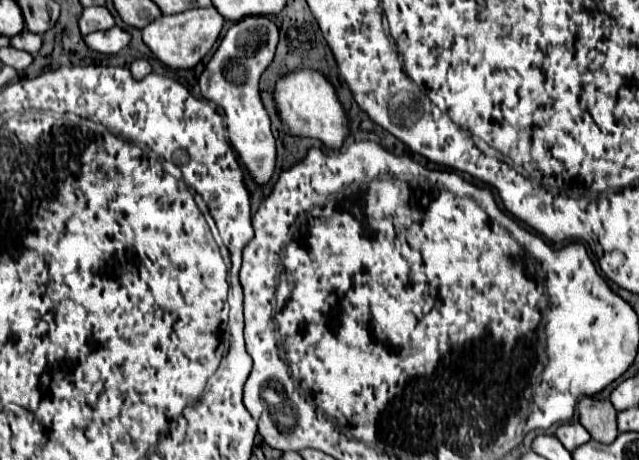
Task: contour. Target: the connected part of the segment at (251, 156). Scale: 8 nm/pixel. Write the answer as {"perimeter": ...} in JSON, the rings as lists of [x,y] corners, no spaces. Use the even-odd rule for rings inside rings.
{"perimeter":[[[247,16],[227,30],[199,78],[201,96],[225,110],[231,146],[259,184],[267,184],[275,168],[275,138],[271,132],[269,114],[261,102],[259,78],[269,68],[277,42],[279,30],[273,20],[267,16]]]}

